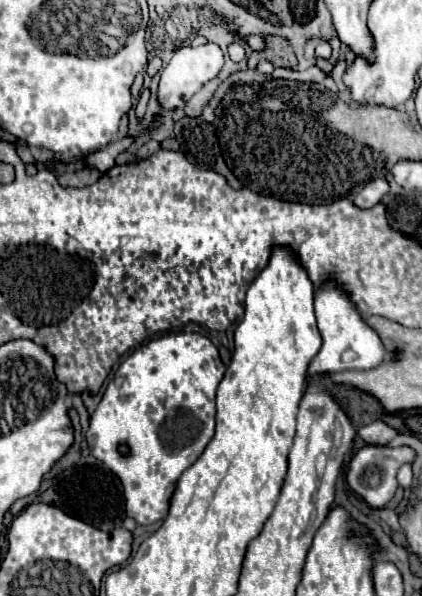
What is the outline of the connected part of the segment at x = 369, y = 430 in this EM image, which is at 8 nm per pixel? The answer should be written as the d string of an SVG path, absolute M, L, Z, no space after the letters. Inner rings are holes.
M373 421L369 425L363 425L357 433L365 443L371 443L371 445L387 445L389 441L393 441L399 435L397 429L389 427L383 421Z

